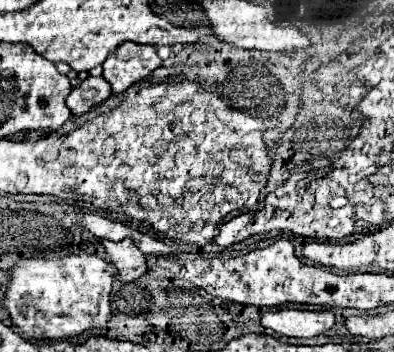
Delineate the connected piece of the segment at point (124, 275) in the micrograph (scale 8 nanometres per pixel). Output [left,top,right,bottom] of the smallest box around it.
[101,238,147,282]

